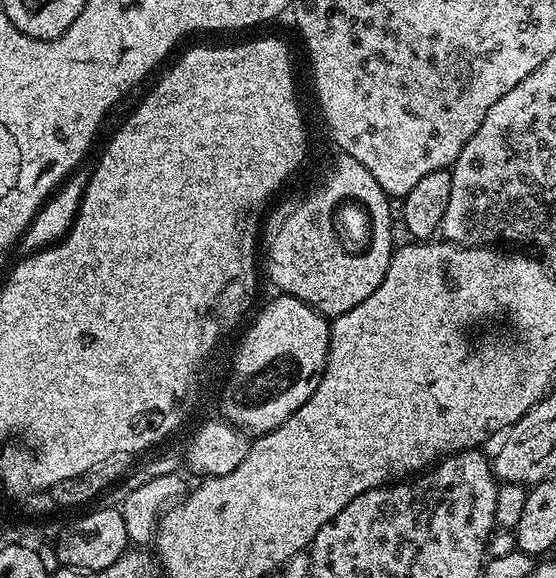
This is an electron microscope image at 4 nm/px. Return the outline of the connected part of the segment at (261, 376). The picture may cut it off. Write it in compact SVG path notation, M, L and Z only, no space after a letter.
M276 294L276 297L256 316L256 321L244 332L244 341L232 356L232 369L228 372L228 385L220 396L219 415L245 434L272 432L298 406L302 406L314 394L324 364L328 361L328 333L330 324L309 304L293 296Z

